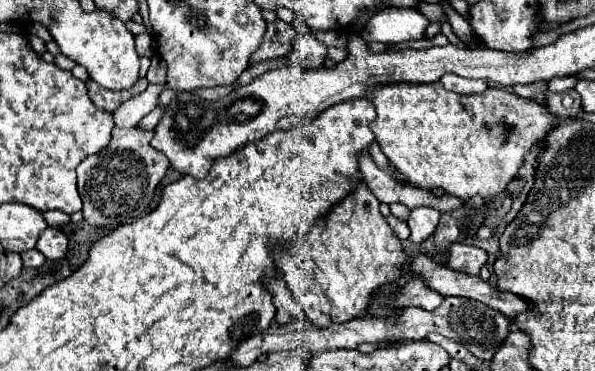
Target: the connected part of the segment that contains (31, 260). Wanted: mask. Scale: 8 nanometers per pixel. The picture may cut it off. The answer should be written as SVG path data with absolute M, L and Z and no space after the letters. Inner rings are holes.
M34 248L34 250L28 250L28 252L22 252L20 256L22 256L24 266L30 266L30 268L38 268L38 266L42 266L44 260L46 260L36 248Z

